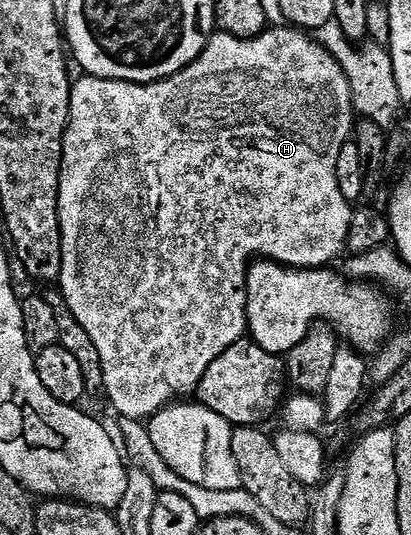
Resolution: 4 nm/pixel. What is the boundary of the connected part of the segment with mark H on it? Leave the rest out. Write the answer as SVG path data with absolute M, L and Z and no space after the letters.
M270 27L265 33L259 37L253 37L250 41L233 37L221 31L215 32L214 36L210 38L210 42L204 47L204 51L191 65L184 67L182 72L176 75L165 77L162 81L153 81L151 85L137 85L131 81L109 81L89 75L82 75L79 78L79 81L77 78L76 83L71 84L70 87L70 122L66 125L66 134L62 144L62 182L58 188L58 214L62 228L62 274L59 275L57 284L61 288L72 315L76 315L76 319L80 319L80 327L84 327L84 331L88 331L92 343L96 343L96 351L100 351L100 363L104 363L105 396L110 397L115 411L120 415L119 418L141 422L143 419L149 419L154 414L159 413L161 409L166 408L175 399L185 398L182 397L185 393L193 394L202 381L202 376L208 371L208 367L212 367L212 363L216 363L216 359L220 359L220 355L224 355L224 351L228 351L228 347L232 347L247 336L246 304L248 303L248 295L246 294L246 276L255 259L276 261L278 264L292 269L316 269L329 266L334 263L330 261L336 260L341 253L343 255L347 248L346 240L349 237L352 205L341 194L336 177L336 165L341 148L351 140L356 124L354 95L350 91L350 80L346 78L346 73L340 67L338 60L317 39L294 27Z

